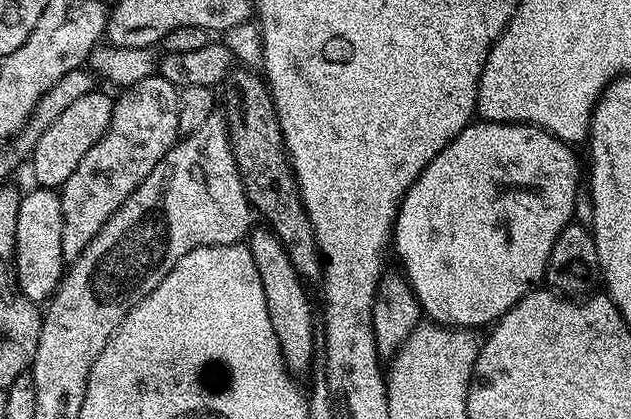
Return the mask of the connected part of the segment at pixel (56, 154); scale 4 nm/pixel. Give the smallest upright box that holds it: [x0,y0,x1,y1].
[29,90,114,190]

